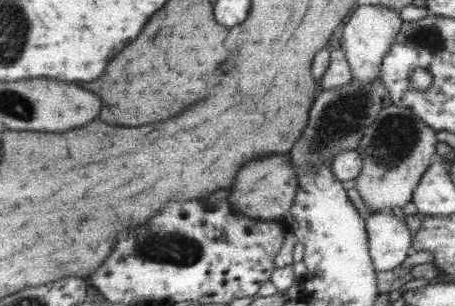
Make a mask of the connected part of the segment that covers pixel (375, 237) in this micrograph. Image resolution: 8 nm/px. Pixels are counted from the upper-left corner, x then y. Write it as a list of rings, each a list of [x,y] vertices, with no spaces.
[[[393,213],[365,215],[369,235],[369,253],[377,271],[392,271],[408,257],[412,250],[413,231],[405,221]]]

